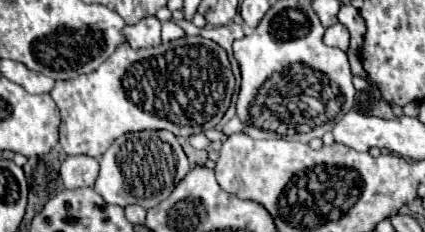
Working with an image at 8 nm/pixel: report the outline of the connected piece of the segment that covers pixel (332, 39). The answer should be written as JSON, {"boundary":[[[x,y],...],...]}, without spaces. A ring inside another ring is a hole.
{"boundary":[[[343,24],[329,26],[327,32],[325,32],[325,44],[327,44],[327,46],[341,48],[341,50],[347,50],[347,48],[349,48],[349,34],[347,34],[347,28],[345,28]]]}

